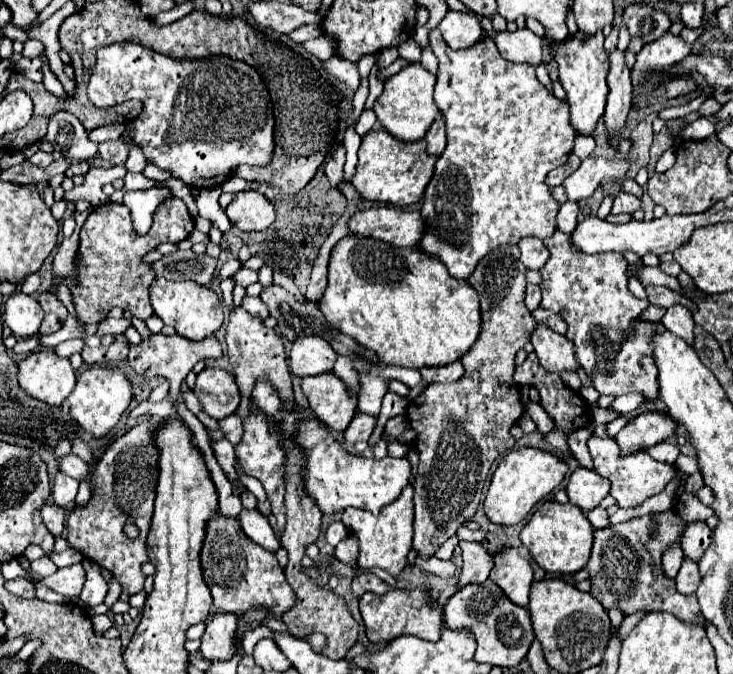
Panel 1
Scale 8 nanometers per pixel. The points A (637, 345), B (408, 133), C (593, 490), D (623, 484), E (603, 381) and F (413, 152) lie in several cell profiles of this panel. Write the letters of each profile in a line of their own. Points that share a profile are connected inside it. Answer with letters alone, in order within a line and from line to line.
A E
B
C
D
F

